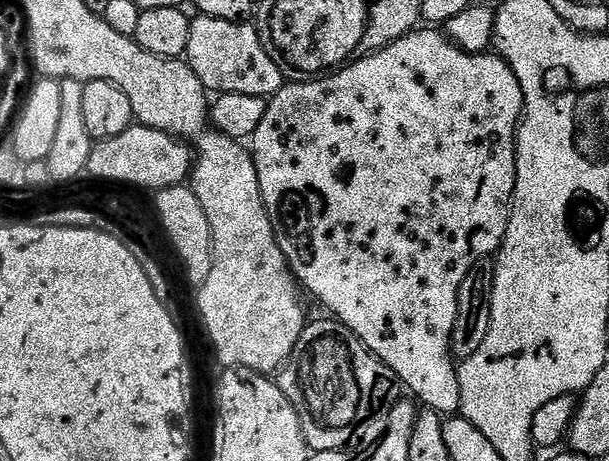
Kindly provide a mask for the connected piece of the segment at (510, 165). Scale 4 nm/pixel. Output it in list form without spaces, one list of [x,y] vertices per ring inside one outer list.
[[[415,29],[379,47],[382,47],[379,51],[374,51],[363,59],[355,58],[349,65],[325,77],[313,81],[287,82],[272,96],[266,104],[264,121],[260,121],[252,137],[256,177],[260,181],[260,193],[266,212],[274,226],[274,236],[286,255],[295,280],[305,290],[307,287],[330,310],[327,312],[333,318],[352,329],[352,333],[360,337],[364,346],[377,359],[384,361],[392,373],[398,375],[399,383],[409,394],[411,391],[412,394],[419,395],[423,408],[437,411],[443,417],[453,417],[462,410],[458,369],[450,349],[456,325],[458,294],[460,285],[464,285],[464,277],[468,277],[470,267],[476,265],[478,259],[493,256],[506,242],[510,220],[508,204],[514,198],[518,160],[516,136],[524,114],[522,90],[520,81],[516,81],[516,73],[512,73],[505,59],[494,53],[469,55],[451,43],[438,29]]]

